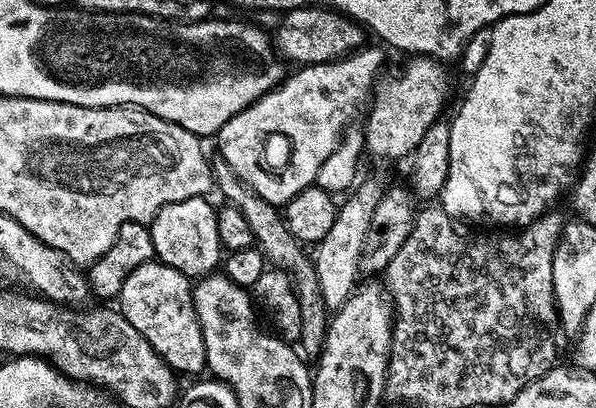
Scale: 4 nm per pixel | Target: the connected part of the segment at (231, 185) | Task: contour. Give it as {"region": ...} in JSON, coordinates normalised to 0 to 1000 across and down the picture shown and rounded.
{"region":[[[371,380],[354,392],[352,414],[359,424],[364,471],[372,471],[384,500],[409,517],[409,537],[416,537],[416,556],[423,556],[430,608],[440,618],[440,627],[458,657],[475,659],[477,667],[487,672],[493,694],[493,721],[503,733],[503,831],[498,843],[515,877],[532,880],[540,868],[555,770],[544,743],[544,723],[537,713],[537,684],[530,674],[530,654],[522,623],[515,618],[507,593],[490,576],[490,566],[483,566],[480,534],[470,520],[468,505],[450,498],[441,483],[423,471],[419,456],[408,449],[396,429],[396,419],[383,409],[383,400]]]}

